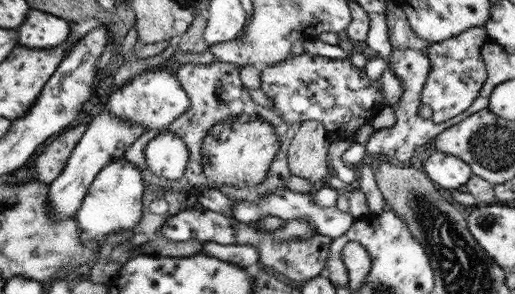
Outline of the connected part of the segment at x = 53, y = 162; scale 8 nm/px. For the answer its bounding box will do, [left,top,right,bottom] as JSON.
[34,120,87,185]

